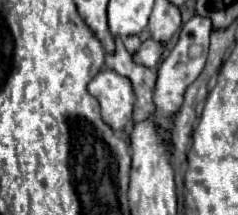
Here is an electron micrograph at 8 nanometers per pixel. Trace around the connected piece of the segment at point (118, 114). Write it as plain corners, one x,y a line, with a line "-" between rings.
103,68
91,82
89,94
97,98
101,106
101,118
113,130
123,130
133,114
133,90
131,82
119,76
115,70

